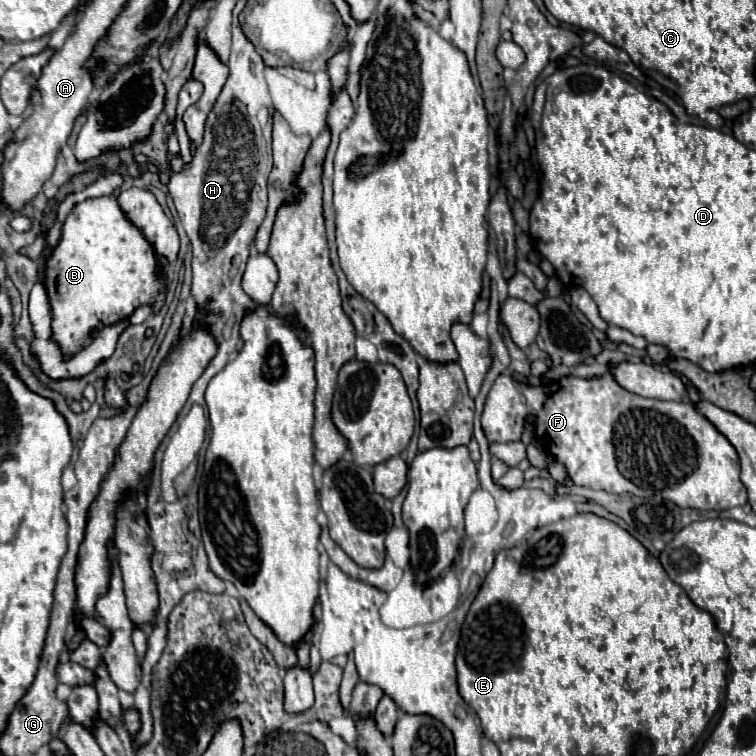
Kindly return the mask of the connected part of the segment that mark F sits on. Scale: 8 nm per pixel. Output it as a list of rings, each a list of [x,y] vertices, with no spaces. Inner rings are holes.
[[[611,373],[601,377],[563,377],[551,385],[531,387],[515,381],[511,375],[501,375],[493,383],[485,411],[481,417],[487,439],[507,443],[519,441],[527,415],[535,415],[535,435],[543,449],[565,465],[569,479],[575,485],[603,489],[607,493],[631,493],[637,497],[649,497],[649,491],[659,491],[663,499],[673,501],[679,507],[693,507],[703,511],[723,511],[735,505],[747,503],[747,489],[739,479],[739,455],[725,435],[703,417],[691,403],[647,399],[629,393],[617,385]]]

